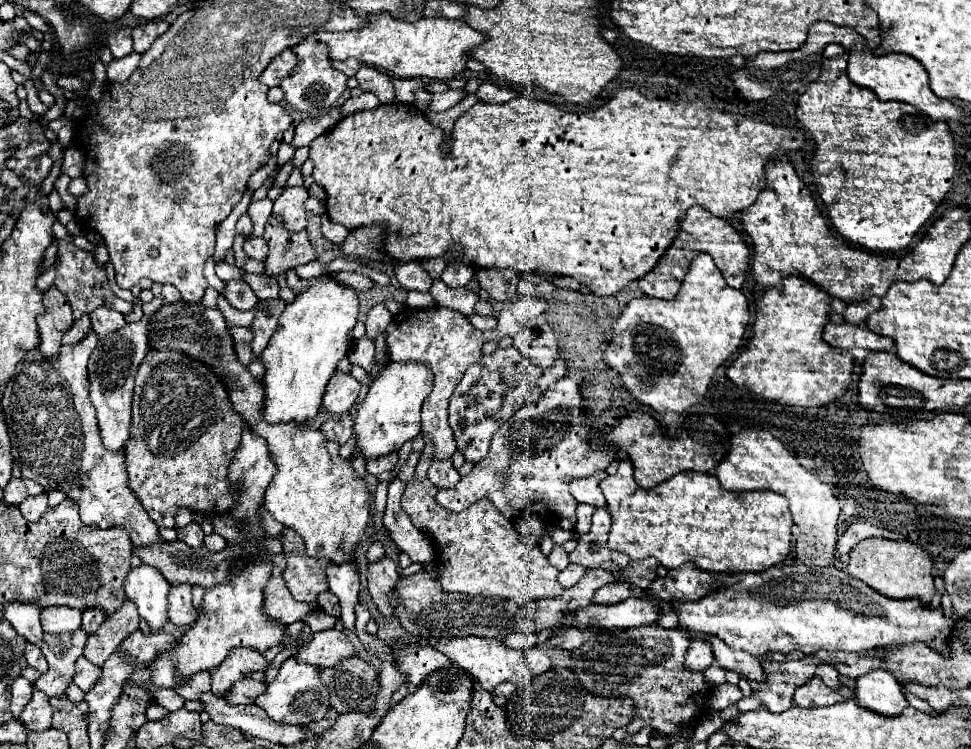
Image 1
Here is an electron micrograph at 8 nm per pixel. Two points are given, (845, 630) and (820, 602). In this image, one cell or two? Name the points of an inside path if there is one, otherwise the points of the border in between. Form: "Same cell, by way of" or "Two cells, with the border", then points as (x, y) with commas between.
Same cell, by way of (833, 616)

